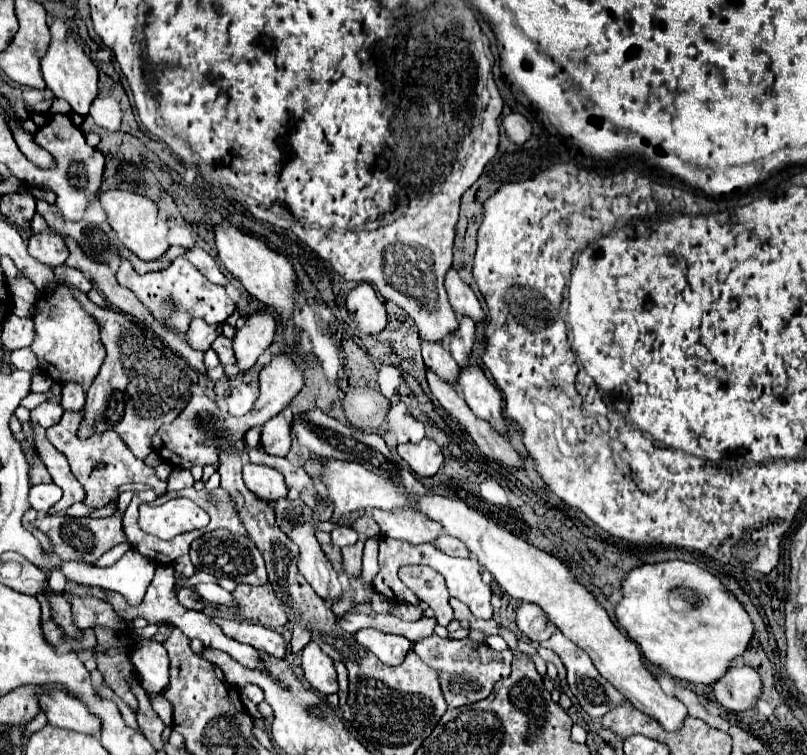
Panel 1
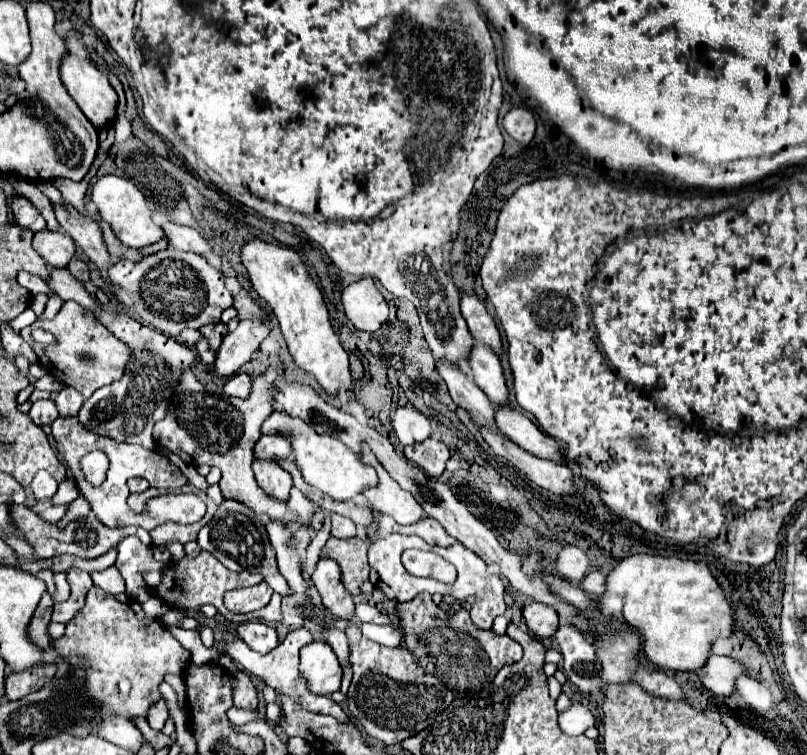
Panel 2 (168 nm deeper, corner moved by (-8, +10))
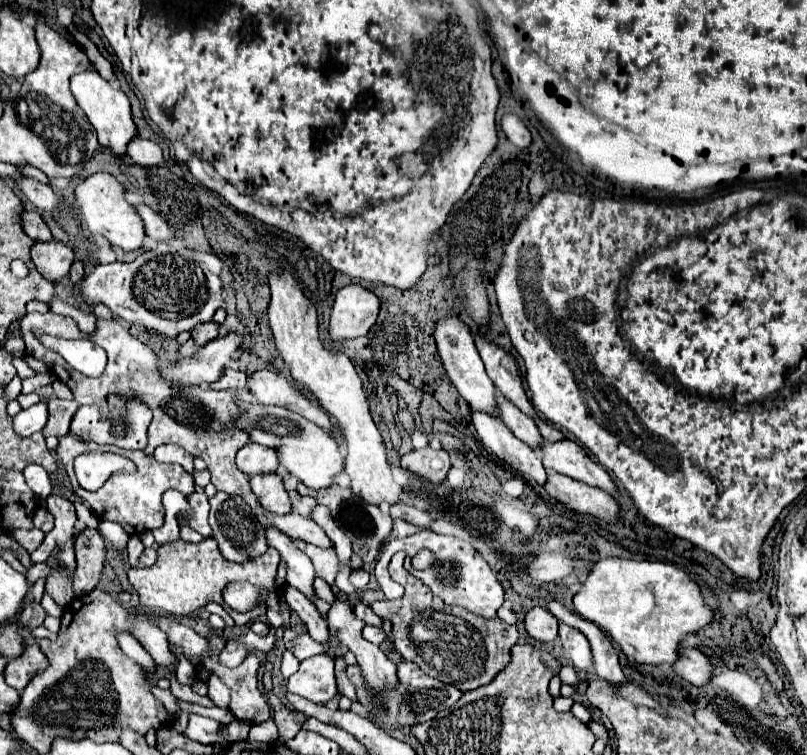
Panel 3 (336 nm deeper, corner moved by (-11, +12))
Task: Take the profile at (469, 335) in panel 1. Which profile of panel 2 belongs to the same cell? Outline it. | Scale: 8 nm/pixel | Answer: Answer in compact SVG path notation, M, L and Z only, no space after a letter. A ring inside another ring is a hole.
M475 345L469 357L469 373L473 375L475 383L481 391L489 397L489 401L497 407L509 405L509 391L505 385L505 375L501 369L499 359L485 349L483 345Z

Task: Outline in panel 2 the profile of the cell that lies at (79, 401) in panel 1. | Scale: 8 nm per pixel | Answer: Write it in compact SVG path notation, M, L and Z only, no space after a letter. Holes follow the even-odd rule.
M63 387L57 395L55 395L55 405L59 411L59 417L69 417L69 415L77 415L81 405L83 405L83 397L81 393L77 393L73 387Z

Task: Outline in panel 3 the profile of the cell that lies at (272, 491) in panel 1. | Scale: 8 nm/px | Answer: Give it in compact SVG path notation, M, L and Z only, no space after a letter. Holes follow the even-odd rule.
M264 473L264 475L252 475L250 485L258 501L272 513L284 515L290 513L290 497L284 489L284 481L278 473Z

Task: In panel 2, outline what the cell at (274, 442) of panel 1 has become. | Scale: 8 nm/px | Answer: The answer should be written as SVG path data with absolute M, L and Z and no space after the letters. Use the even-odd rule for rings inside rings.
M263 435L253 447L253 457L261 461L279 461L291 457L291 445L281 435Z

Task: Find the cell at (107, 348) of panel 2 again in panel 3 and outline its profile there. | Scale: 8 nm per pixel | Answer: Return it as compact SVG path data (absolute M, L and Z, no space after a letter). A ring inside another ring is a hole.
M52 311L46 315L28 313L28 315L24 315L24 319L20 319L20 337L26 343L26 353L36 359L42 359L48 365L48 369L52 369L56 373L56 377L70 387L74 399L80 405L98 403L104 407L104 399L110 393L144 399L144 403L148 403L148 407L152 407L152 413L154 413L154 419L148 427L148 447L144 449L148 455L152 455L152 451L162 443L174 443L174 445L186 449L190 455L202 457L208 463L208 471L212 473L212 483L216 485L216 489L224 491L228 495L240 495L250 505L252 513L258 517L262 527L276 527L282 533L290 535L292 539L302 539L302 541L308 541L308 543L314 543L320 547L332 547L324 529L320 525L316 525L312 519L306 519L296 513L272 515L270 511L266 511L258 503L256 495L252 495L250 477L244 475L244 471L240 471L236 465L236 453L238 453L238 449L242 449L250 441L250 437L244 429L236 427L236 421L244 415L244 411L238 407L238 403L236 403L238 397L234 391L212 391L208 387L196 387L196 385L174 385L172 381L168 381L164 377L164 367L160 365L160 359L152 351L152 347L148 343L132 337L130 331L116 319L110 319L110 321L98 319L96 329L92 333L82 333L78 327L74 329L72 323L74 323L72 317L56 315ZM34 327L38 327L54 337L90 339L90 341L98 343L108 353L108 365L106 365L104 373L98 379L90 379L90 377L82 375L80 371L72 369L58 353L46 349L32 335Z

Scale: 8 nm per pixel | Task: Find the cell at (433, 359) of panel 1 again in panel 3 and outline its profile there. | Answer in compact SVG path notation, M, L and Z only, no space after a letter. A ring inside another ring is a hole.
M472 409L470 417L478 431L478 437L490 451L494 451L494 455L498 459L508 463L514 471L518 471L526 477L532 477L534 481L544 485L546 469L544 469L542 461L536 457L532 447L528 447L524 441L520 441L498 417L494 417L490 413Z

